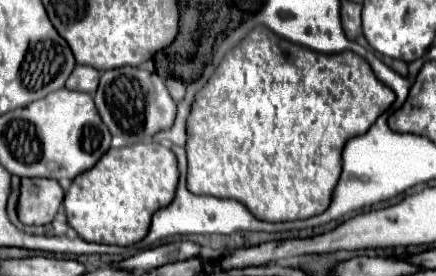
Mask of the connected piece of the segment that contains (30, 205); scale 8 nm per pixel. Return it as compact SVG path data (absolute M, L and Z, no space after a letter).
M22 178L18 196L18 220L22 224L48 224L62 204L64 192L56 180Z

